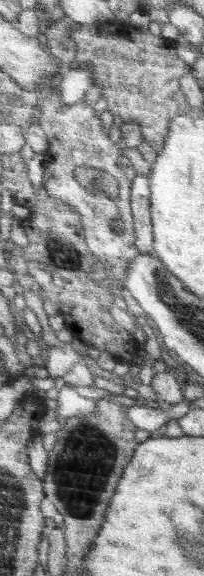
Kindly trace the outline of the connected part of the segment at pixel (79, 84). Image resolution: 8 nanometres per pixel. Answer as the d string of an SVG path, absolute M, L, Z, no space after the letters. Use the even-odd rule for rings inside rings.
M86 64L65 70L60 76L61 102L64 106L71 106L86 96L86 92L93 86L93 77Z

